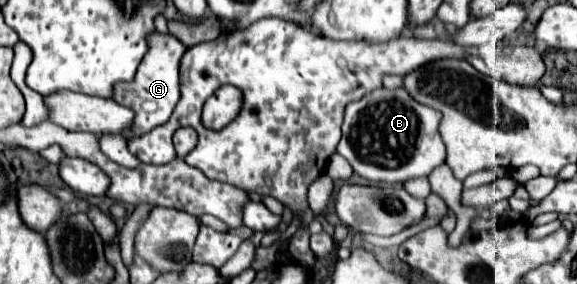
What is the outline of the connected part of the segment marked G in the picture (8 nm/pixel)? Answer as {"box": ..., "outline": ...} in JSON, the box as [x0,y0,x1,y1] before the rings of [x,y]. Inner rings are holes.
{"box":[113,31,187,141],"outline":[[[153,31],[147,37],[147,47],[149,47],[147,55],[143,57],[143,63],[139,65],[135,79],[131,79],[127,83],[115,83],[115,91],[113,91],[113,99],[119,105],[131,107],[131,111],[135,111],[135,131],[131,131],[131,135],[125,135],[127,141],[167,123],[167,119],[171,117],[171,113],[181,97],[181,93],[179,93],[179,61],[187,47],[173,35],[159,33],[159,31]]]}

